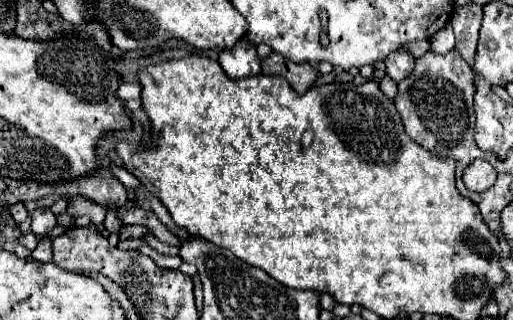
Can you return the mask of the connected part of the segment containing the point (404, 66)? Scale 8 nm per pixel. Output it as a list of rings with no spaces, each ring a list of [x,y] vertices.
[[[404,49],[392,51],[392,55],[388,55],[384,59],[384,63],[386,63],[386,75],[390,79],[394,79],[396,83],[406,79],[412,73],[412,69],[414,69],[414,57],[408,51],[404,51]]]

